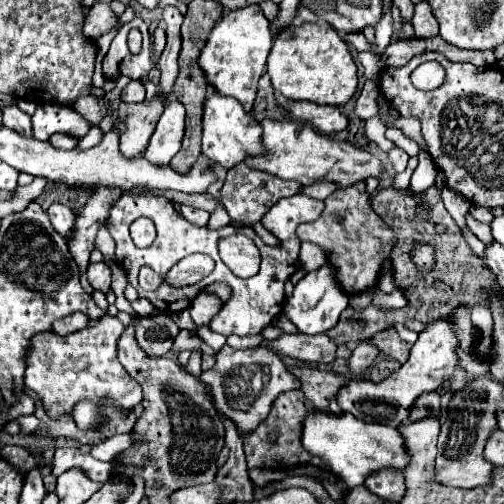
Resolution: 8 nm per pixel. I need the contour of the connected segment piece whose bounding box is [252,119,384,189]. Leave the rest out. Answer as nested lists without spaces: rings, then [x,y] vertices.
[[[264,119],[260,125],[264,129],[264,145],[272,149],[272,157],[252,167],[268,171],[270,175],[276,175],[280,179],[292,179],[302,185],[312,185],[316,181],[330,181],[336,183],[336,187],[340,189],[350,187],[358,181],[366,181],[368,177],[382,179],[384,175],[384,165],[380,163],[380,159],[376,159],[364,149],[350,145],[348,141],[336,141],[332,137],[316,133],[316,129],[312,129],[312,125],[304,121]]]

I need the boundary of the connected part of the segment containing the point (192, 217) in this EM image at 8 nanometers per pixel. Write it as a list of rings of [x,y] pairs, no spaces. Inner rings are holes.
[[[186,205],[180,209],[180,213],[182,213],[190,223],[194,223],[194,225],[198,225],[198,227],[206,227],[206,223],[208,223],[208,219],[210,219],[210,213],[208,213],[208,211],[194,209],[194,207],[186,207]]]

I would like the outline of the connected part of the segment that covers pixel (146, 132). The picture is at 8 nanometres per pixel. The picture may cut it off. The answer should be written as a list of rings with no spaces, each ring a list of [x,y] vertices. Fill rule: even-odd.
[[[156,93],[150,101],[144,99],[138,105],[120,103],[118,119],[126,123],[126,131],[120,135],[120,151],[128,157],[138,157],[148,145],[148,137],[154,133],[160,113],[166,109],[166,97]]]

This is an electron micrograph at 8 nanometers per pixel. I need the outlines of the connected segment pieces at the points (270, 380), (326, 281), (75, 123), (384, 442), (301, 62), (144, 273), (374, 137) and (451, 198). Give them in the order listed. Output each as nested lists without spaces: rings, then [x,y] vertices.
[[[224,345],[216,355],[216,365],[204,371],[200,381],[210,387],[218,413],[230,419],[240,435],[252,433],[256,425],[268,417],[270,407],[280,393],[300,387],[300,381],[290,375],[284,361],[276,359],[276,353],[268,347],[232,349],[230,345]]]
[[[326,263],[322,269],[308,273],[304,279],[298,281],[294,289],[294,299],[286,299],[284,305],[284,315],[296,325],[298,333],[304,335],[318,335],[326,333],[338,323],[340,313],[348,307],[348,295],[340,289],[338,281],[334,279],[334,269]]]
[[[42,103],[36,107],[32,115],[32,135],[40,141],[48,141],[52,133],[68,133],[80,139],[88,131],[90,131],[90,123],[64,105]]]
[[[310,413],[304,423],[302,443],[308,453],[312,453],[312,455],[320,457],[324,463],[328,463],[332,473],[346,481],[348,489],[364,485],[366,477],[370,477],[372,473],[376,473],[380,469],[404,471],[410,461],[404,437],[398,429],[394,429],[390,425],[364,423],[356,417],[352,417],[350,413],[344,413],[340,417],[330,415],[330,413]]]
[[[302,23],[282,29],[274,37],[268,55],[268,75],[276,91],[292,101],[310,101],[318,105],[344,105],[358,87],[356,63],[348,45],[340,39],[336,29],[320,23]]]
[[[142,267],[138,273],[138,283],[144,290],[154,291],[158,289],[161,281],[161,277],[158,277],[158,274],[152,271],[150,267]]]
[[[372,117],[366,121],[366,137],[372,143],[376,143],[382,151],[388,151],[394,147],[394,143],[384,137],[384,121],[380,117]]]
[[[448,187],[442,189],[442,201],[444,201],[448,213],[452,215],[452,219],[456,221],[458,229],[462,231],[466,227],[466,213],[470,209],[470,203],[460,193],[456,193],[456,191],[448,189]]]

